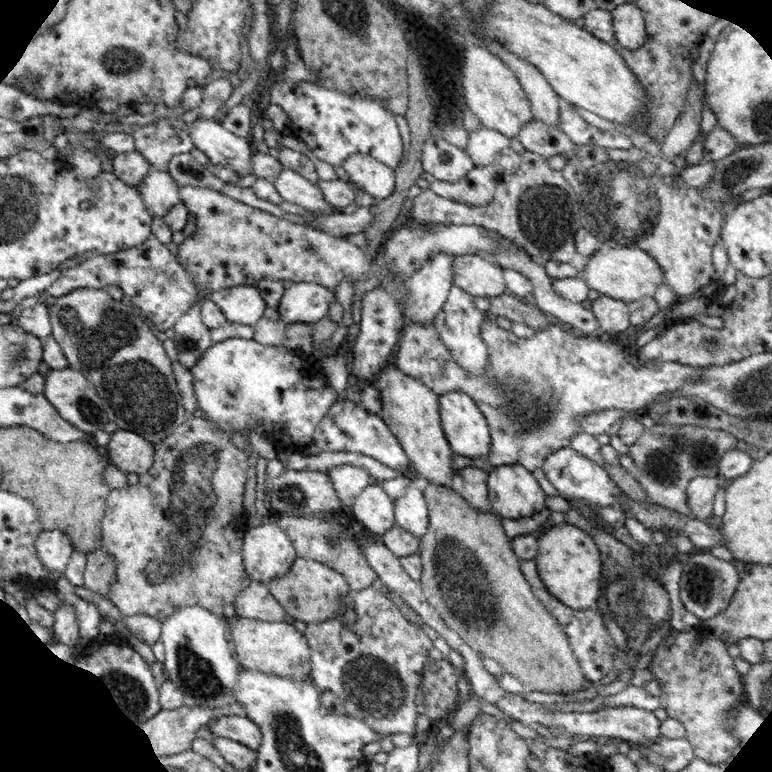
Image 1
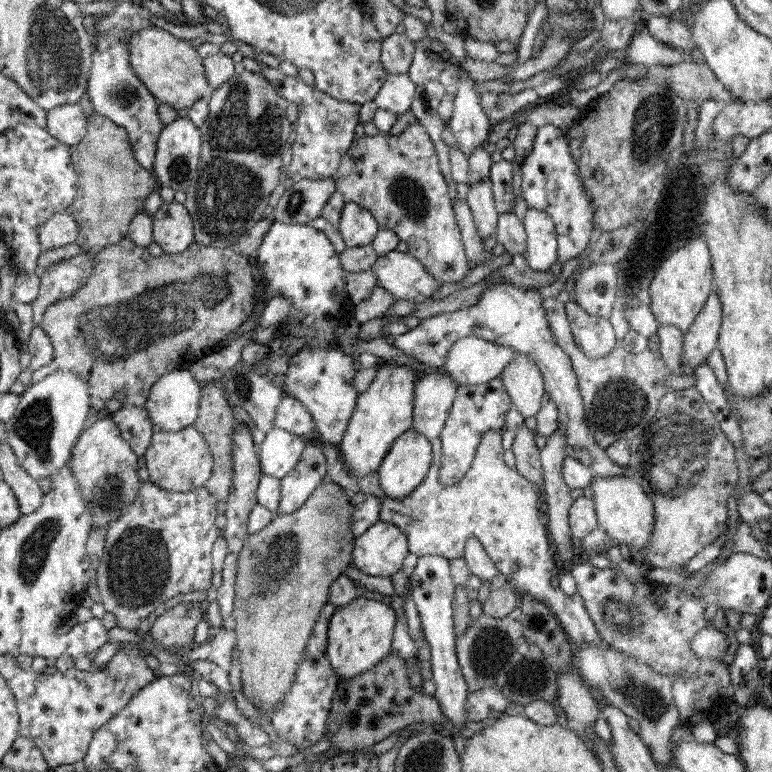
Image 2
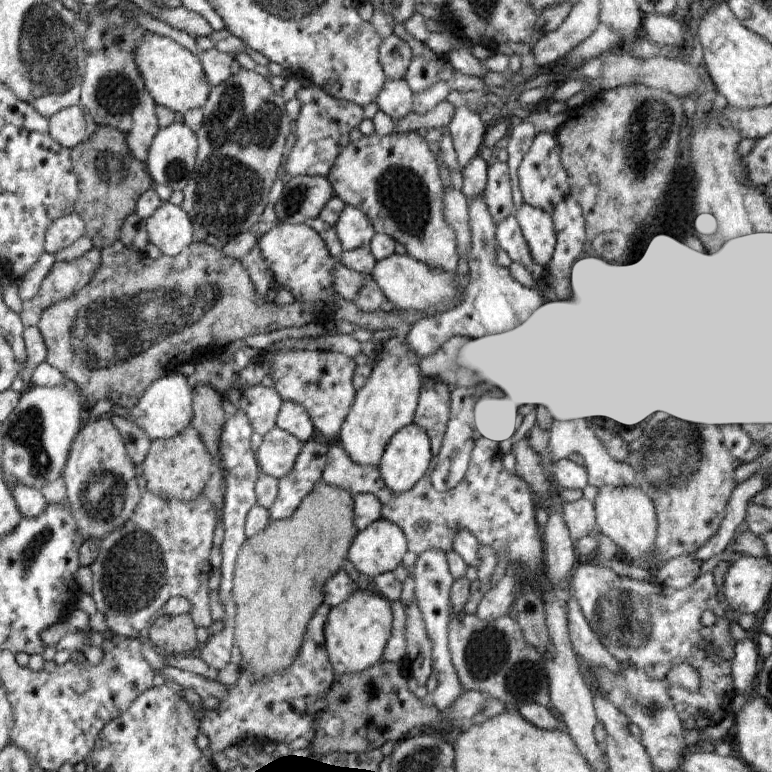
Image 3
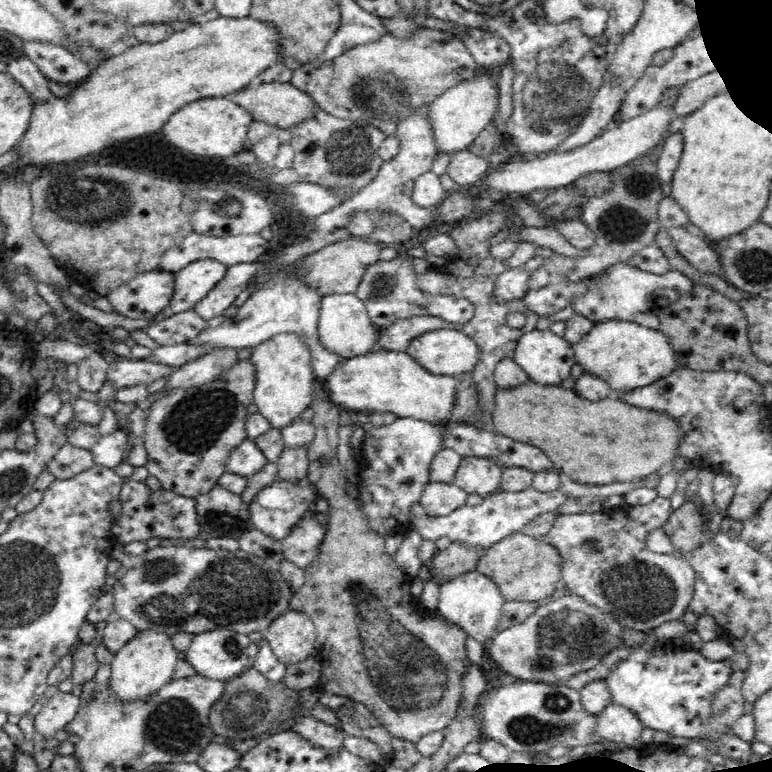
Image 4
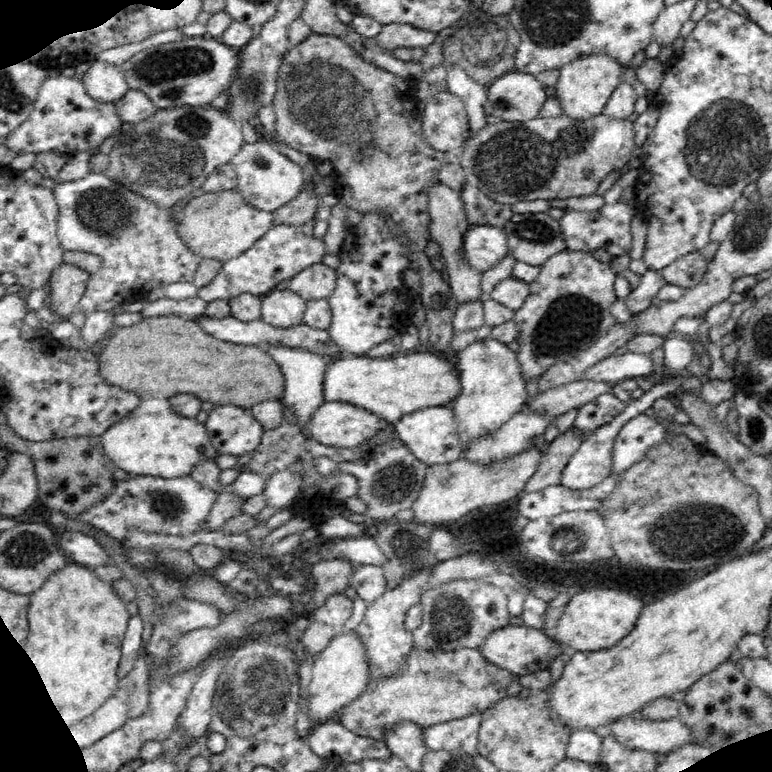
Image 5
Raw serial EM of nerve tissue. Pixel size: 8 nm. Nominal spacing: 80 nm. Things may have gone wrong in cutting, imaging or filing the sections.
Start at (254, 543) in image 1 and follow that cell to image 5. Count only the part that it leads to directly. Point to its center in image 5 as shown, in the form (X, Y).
(267, 181)

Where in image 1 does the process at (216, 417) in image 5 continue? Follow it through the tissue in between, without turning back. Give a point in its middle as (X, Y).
(515, 494)

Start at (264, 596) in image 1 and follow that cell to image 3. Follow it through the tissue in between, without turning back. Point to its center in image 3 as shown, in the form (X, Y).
(137, 443)

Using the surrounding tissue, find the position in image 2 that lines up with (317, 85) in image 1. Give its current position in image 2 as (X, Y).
(579, 145)

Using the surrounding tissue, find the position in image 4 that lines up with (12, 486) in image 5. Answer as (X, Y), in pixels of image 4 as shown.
(770, 333)

